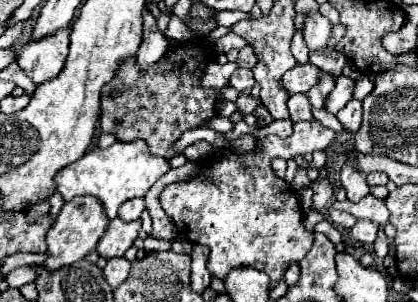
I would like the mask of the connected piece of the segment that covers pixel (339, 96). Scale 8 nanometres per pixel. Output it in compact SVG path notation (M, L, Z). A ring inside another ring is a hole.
M341 75L341 77L337 79L337 85L335 85L335 89L331 91L331 95L327 95L325 111L329 111L329 113L335 115L339 109L343 109L343 107L347 105L347 101L351 101L353 87L355 87L355 81L351 81L349 77Z

